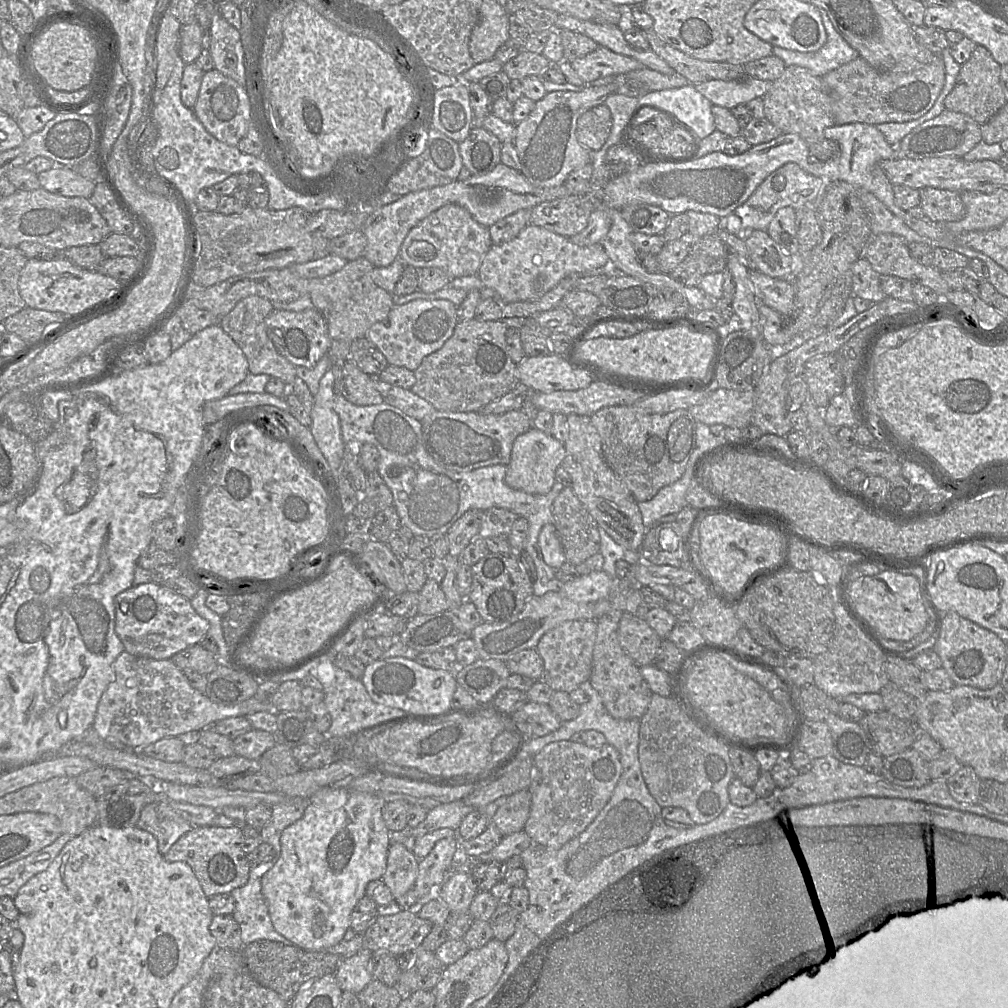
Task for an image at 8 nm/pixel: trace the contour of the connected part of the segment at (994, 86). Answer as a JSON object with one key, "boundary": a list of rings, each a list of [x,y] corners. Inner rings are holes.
{"boundary":[[[977,45],[969,60],[961,66],[952,91],[944,100],[945,109],[965,114],[982,125],[1006,104],[1002,89],[1001,65],[984,46]]]}

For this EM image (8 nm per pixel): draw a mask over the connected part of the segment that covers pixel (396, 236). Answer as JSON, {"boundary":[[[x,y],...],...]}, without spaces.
{"boundary":[[[497,164],[493,170],[483,175],[471,175],[464,181],[454,181],[444,186],[411,192],[401,196],[394,203],[375,210],[361,226],[367,239],[365,257],[374,267],[386,267],[399,256],[400,247],[409,231],[423,219],[447,204],[465,208],[480,225],[489,228],[503,218],[521,210],[547,201],[572,195],[565,184],[556,187],[538,187],[530,183],[521,173],[504,165]]]}

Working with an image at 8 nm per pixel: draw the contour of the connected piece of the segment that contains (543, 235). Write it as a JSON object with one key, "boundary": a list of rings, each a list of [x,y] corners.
{"boundary":[[[529,223],[514,239],[500,245],[492,244],[477,276],[486,288],[496,293],[502,304],[537,302],[571,274],[609,267],[610,260],[601,243],[579,246],[568,237]]]}

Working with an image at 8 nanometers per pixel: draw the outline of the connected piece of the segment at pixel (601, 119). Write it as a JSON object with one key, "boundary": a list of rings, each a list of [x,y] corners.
{"boundary":[[[603,103],[583,113],[576,123],[577,141],[590,151],[599,150],[608,139],[612,117]]]}

